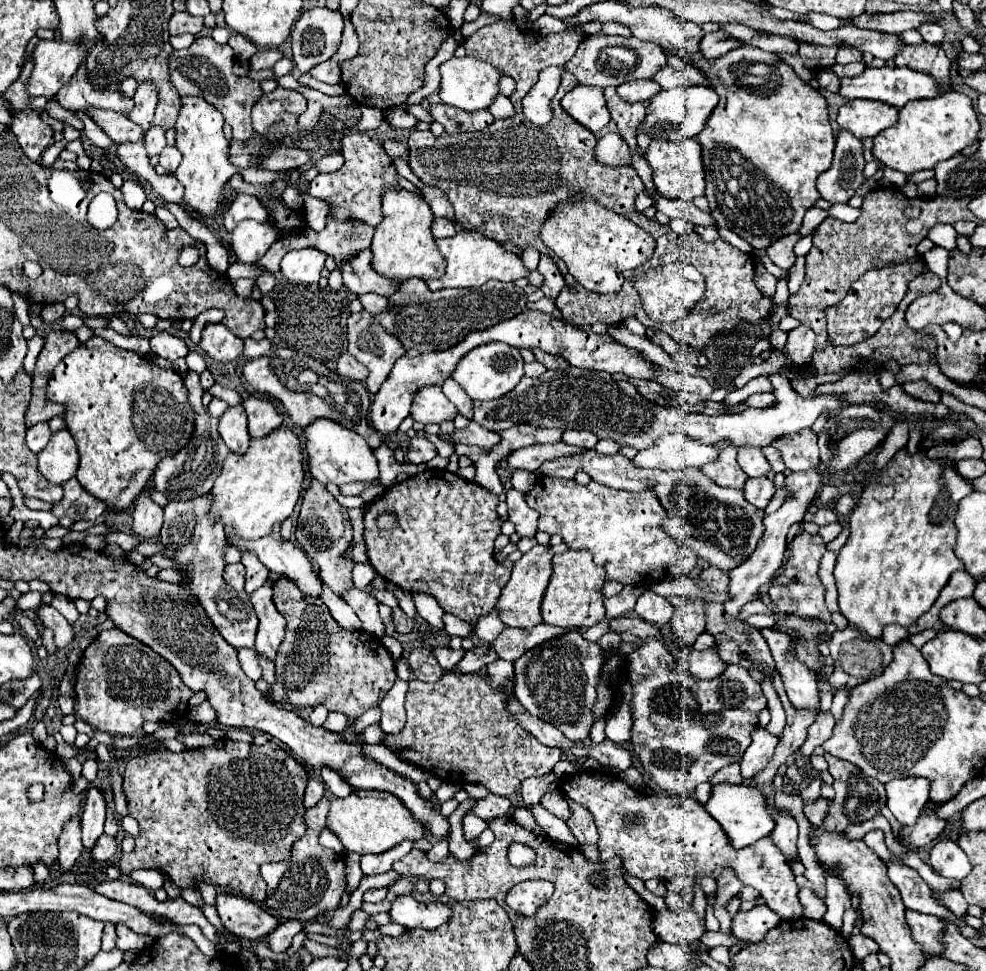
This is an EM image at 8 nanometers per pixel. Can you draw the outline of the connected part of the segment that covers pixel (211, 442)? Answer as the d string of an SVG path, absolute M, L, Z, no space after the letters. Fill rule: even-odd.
M186 373L184 375L184 385L190 391L188 401L192 403L192 407L196 407L196 431L192 437L192 443L188 443L188 447L184 447L178 455L172 457L164 457L158 467L156 473L152 477L152 483L156 487L156 491L160 491L166 499L172 501L186 501L186 499L194 499L194 497L202 497L212 489L212 483L216 479L216 475L222 471L222 463L228 457L228 447L222 443L220 433L218 433L218 419L208 415L208 411L202 407L202 395L204 389L198 383L198 375L196 373Z

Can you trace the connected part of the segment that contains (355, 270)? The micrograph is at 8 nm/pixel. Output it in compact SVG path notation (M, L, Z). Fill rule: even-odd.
M364 249L338 265L344 279L344 287L354 295L378 293L388 297L390 293L396 291L396 287L388 287L388 281L376 271L372 271L370 259L372 259L372 251Z

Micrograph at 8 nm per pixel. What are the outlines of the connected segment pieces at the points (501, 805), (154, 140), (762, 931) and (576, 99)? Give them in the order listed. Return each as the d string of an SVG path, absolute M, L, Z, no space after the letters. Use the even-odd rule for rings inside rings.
M488 795L488 797L484 799L478 799L474 805L472 805L472 809L470 811L466 811L466 815L468 813L472 813L472 815L478 815L480 819L484 819L484 821L492 821L492 819L496 819L496 817L502 817L502 815L506 815L508 813L508 809L510 809L510 799L508 797L498 797L498 795Z
M150 127L144 139L144 147L148 151L148 157L160 155L162 149L166 147L166 139L164 139L164 131L160 127Z
M756 905L752 911L738 911L738 915L732 919L732 931L738 939L744 939L748 943L760 943L766 933L780 925L780 917L774 911L768 911L764 905Z
M578 85L562 97L560 105L572 119L576 119L576 123L580 123L592 133L600 131L610 121L610 113L606 109L600 87Z

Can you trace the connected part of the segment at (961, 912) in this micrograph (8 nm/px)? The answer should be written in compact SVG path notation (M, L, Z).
M952 887L952 889L946 889L946 891L932 891L932 897L934 897L940 905L948 907L954 915L958 915L960 919L964 919L966 909L968 909L968 903L964 901L962 891L960 891L958 887Z

